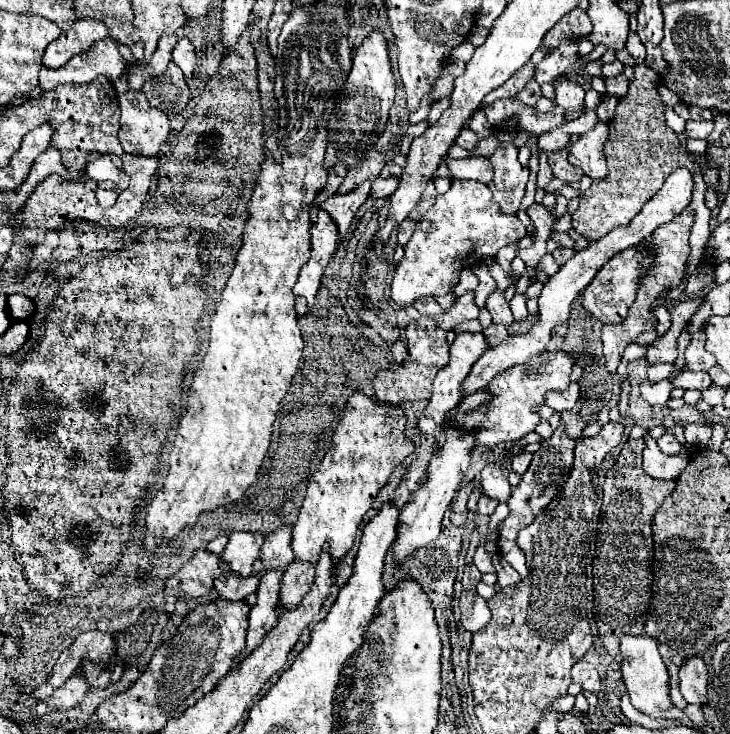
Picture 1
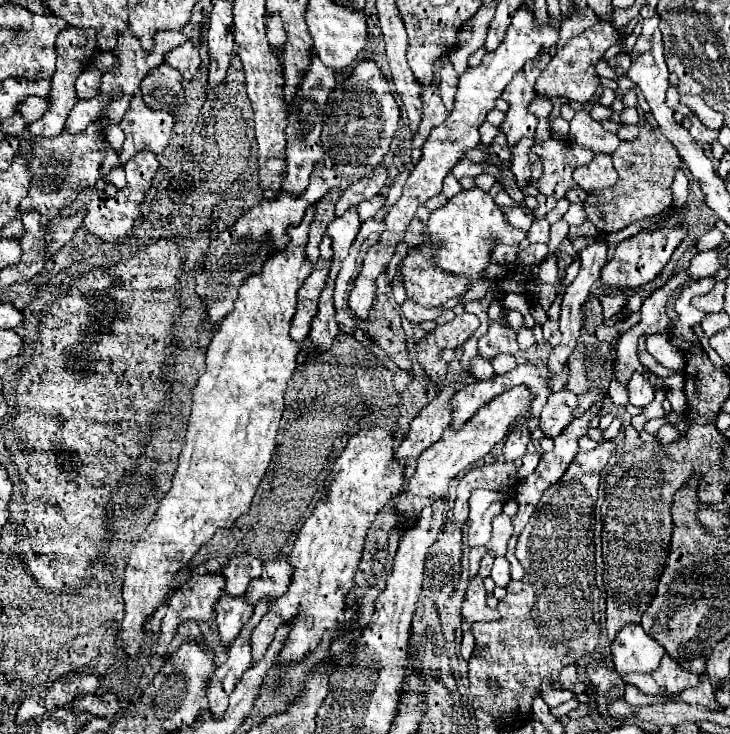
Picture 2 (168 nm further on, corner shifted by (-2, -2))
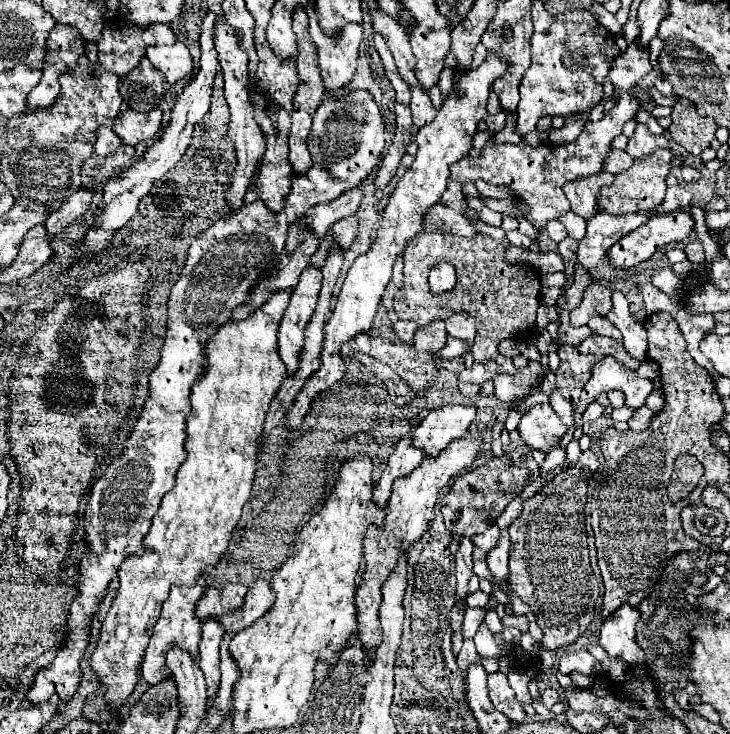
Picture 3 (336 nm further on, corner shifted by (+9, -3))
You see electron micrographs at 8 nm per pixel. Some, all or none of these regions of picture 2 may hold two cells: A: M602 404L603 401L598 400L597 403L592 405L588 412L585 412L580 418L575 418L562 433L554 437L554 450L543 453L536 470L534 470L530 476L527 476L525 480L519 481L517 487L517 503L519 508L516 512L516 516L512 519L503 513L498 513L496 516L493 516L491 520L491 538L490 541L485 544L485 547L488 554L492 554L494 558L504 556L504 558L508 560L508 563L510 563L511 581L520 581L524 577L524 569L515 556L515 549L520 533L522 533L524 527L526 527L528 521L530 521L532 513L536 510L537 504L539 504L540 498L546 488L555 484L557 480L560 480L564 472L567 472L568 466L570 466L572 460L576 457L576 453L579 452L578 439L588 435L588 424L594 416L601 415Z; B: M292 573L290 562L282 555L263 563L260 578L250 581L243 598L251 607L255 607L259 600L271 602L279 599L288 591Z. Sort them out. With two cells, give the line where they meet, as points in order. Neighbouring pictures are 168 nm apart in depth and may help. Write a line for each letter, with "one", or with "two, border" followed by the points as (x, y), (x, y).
A: two, border (511, 519), (512, 534), (507, 541), (504, 555)
B: one

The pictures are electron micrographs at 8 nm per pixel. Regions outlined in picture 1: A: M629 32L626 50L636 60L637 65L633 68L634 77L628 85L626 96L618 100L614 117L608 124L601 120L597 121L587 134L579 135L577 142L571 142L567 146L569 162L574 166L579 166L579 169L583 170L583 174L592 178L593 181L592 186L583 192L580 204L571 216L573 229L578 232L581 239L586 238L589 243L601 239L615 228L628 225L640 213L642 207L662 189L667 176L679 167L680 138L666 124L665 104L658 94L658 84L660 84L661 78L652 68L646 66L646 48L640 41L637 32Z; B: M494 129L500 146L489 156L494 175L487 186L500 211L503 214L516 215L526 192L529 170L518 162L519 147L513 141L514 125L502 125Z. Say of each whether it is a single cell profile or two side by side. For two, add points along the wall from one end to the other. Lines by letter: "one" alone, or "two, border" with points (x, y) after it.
A: two, border (608, 124), (607, 137), (601, 147), (608, 173), (604, 177), (593, 181)
B: one

